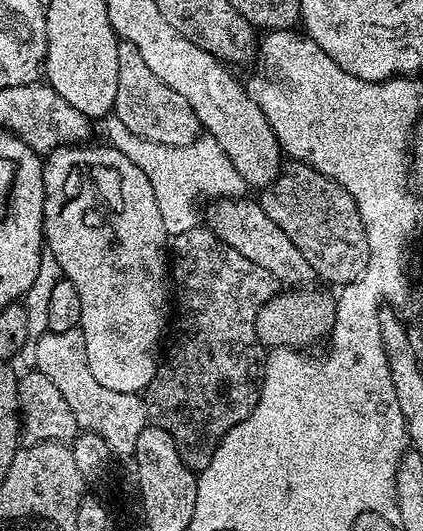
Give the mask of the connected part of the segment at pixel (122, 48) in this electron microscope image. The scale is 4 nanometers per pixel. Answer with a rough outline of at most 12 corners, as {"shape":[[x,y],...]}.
{"shape":[[130,41],[112,112],[135,135],[183,147],[202,132]]}

